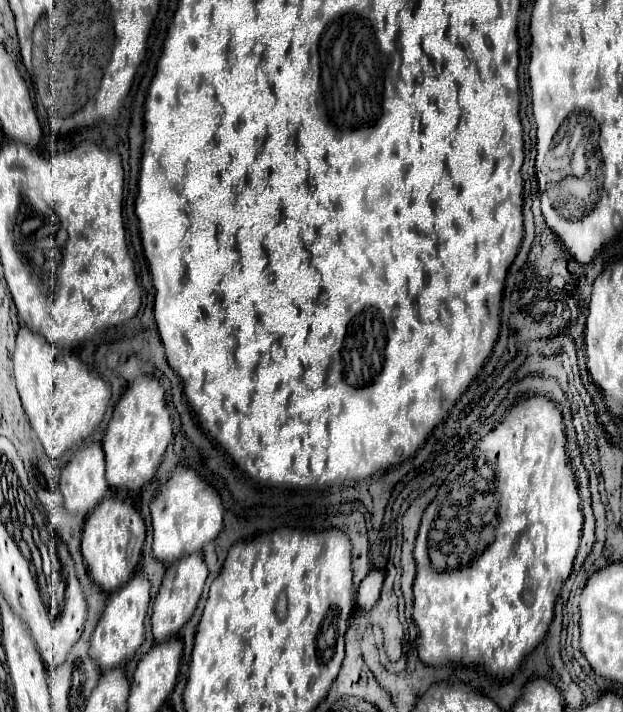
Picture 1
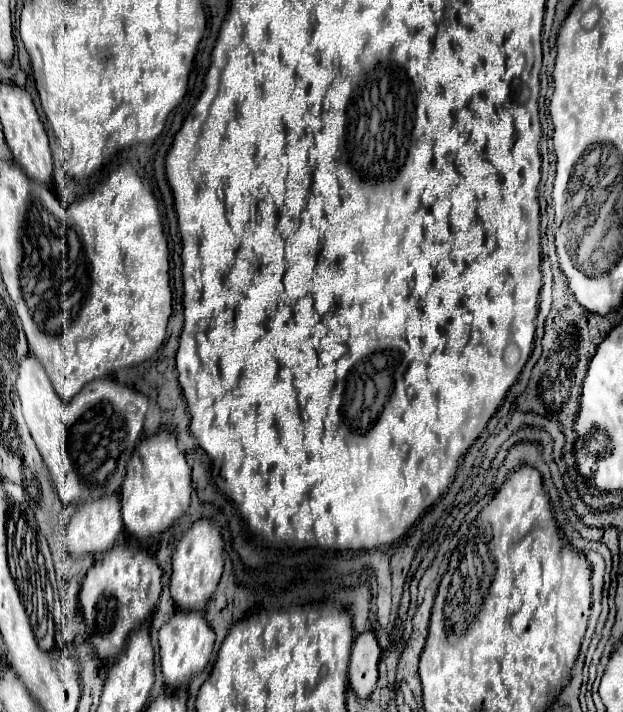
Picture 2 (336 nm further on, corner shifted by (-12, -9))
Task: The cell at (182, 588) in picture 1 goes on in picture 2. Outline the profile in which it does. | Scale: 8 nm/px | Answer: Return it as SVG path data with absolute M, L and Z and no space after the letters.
M178 610L162 628L158 634L158 642L160 642L160 664L162 664L162 674L166 680L168 688L176 688L176 686L184 686L188 684L188 680L202 672L210 660L212 654L212 646L214 646L214 630L212 626L206 622L204 612L184 612Z

